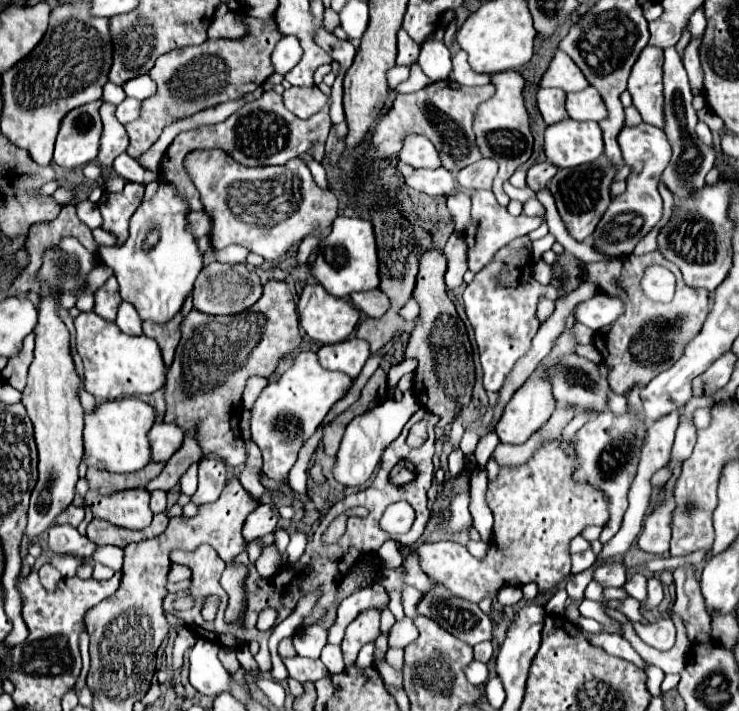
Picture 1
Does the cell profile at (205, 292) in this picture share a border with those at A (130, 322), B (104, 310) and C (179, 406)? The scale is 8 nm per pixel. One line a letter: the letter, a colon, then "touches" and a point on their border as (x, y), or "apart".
A: apart
B: apart
C: touches (231, 314)

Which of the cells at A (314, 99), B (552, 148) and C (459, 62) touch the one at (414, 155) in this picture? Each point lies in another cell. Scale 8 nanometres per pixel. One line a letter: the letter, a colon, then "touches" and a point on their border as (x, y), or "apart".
A: apart
B: apart
C: apart

